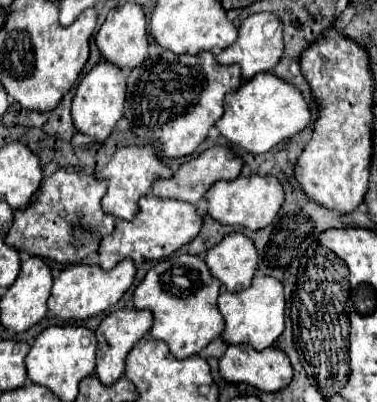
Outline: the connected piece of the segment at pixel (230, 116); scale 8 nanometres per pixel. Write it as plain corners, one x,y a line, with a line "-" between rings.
263,72
243,82
235,92
225,96
225,114
215,126
229,144
251,154
263,154
279,142
301,132
307,126
309,118
311,112
301,92
295,86
279,80
275,74

